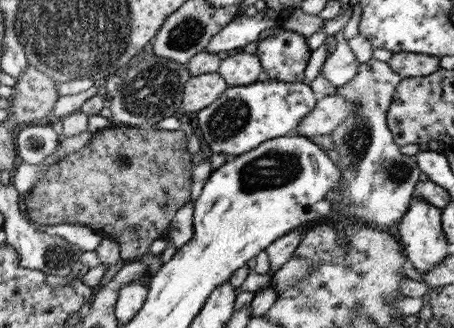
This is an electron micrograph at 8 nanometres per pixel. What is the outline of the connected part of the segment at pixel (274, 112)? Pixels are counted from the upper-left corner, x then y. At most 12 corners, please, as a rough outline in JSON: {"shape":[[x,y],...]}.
{"shape":[[306,81],[228,86],[198,111],[231,158],[294,133],[316,102]]}

